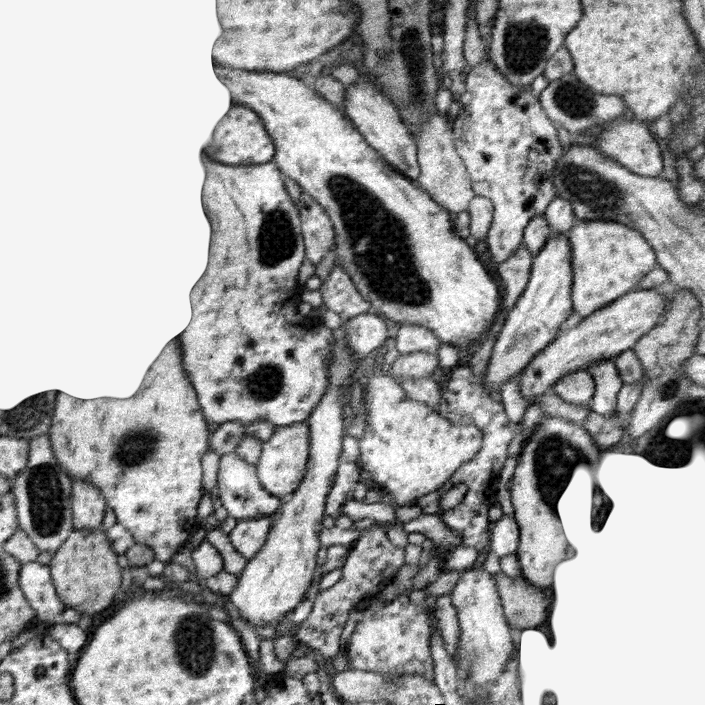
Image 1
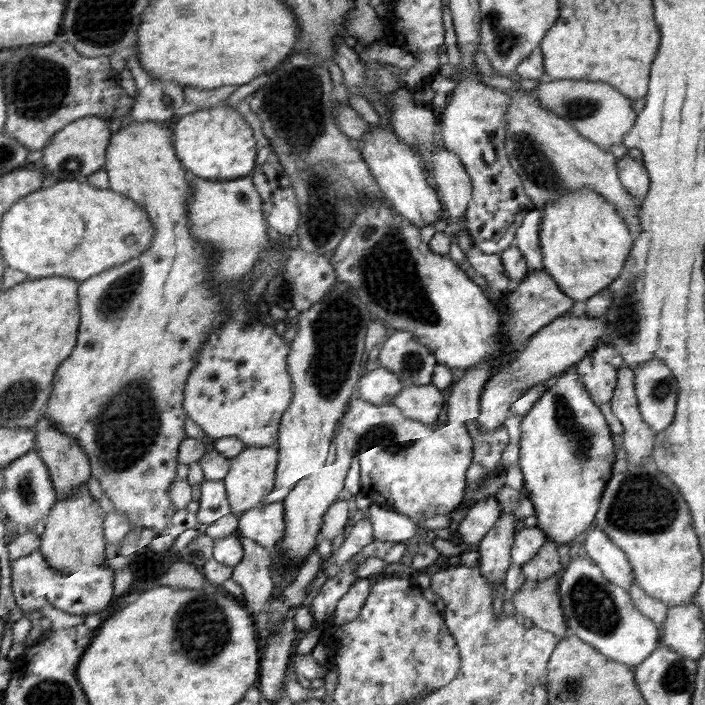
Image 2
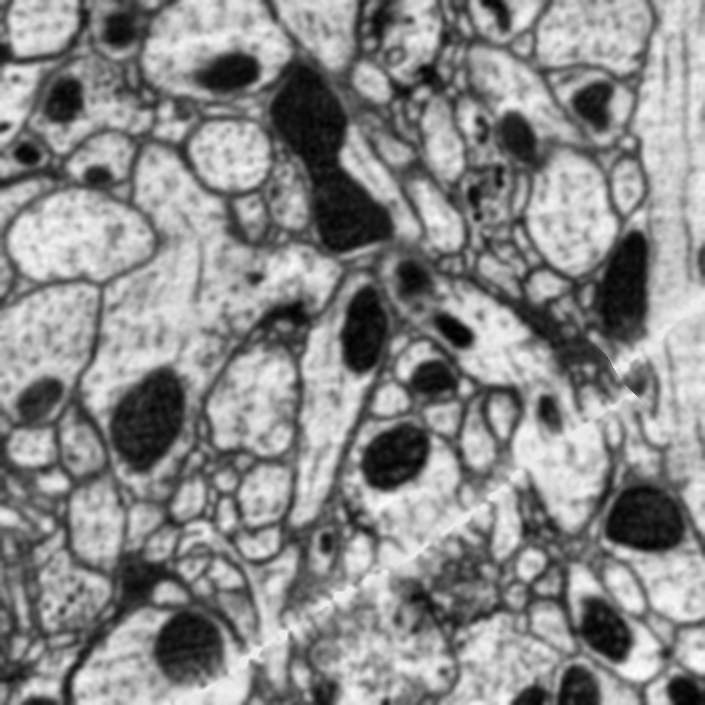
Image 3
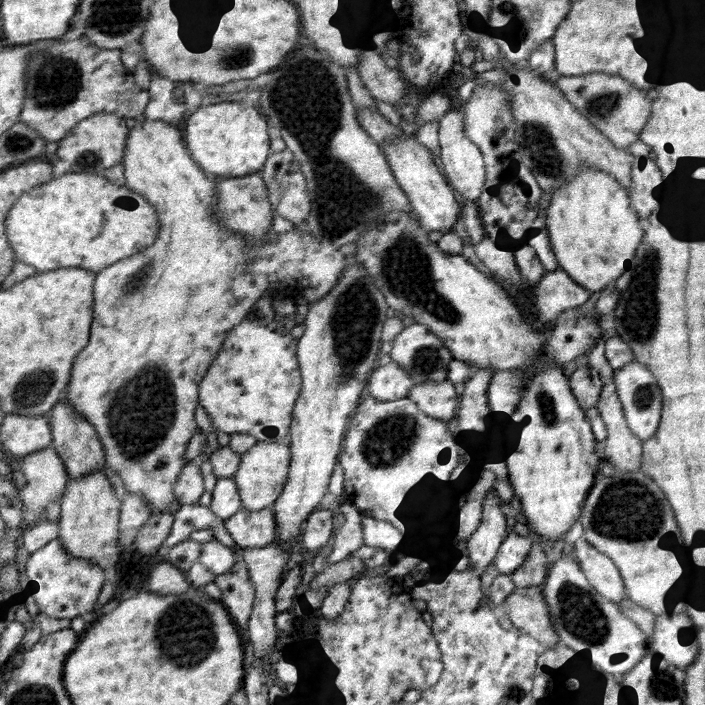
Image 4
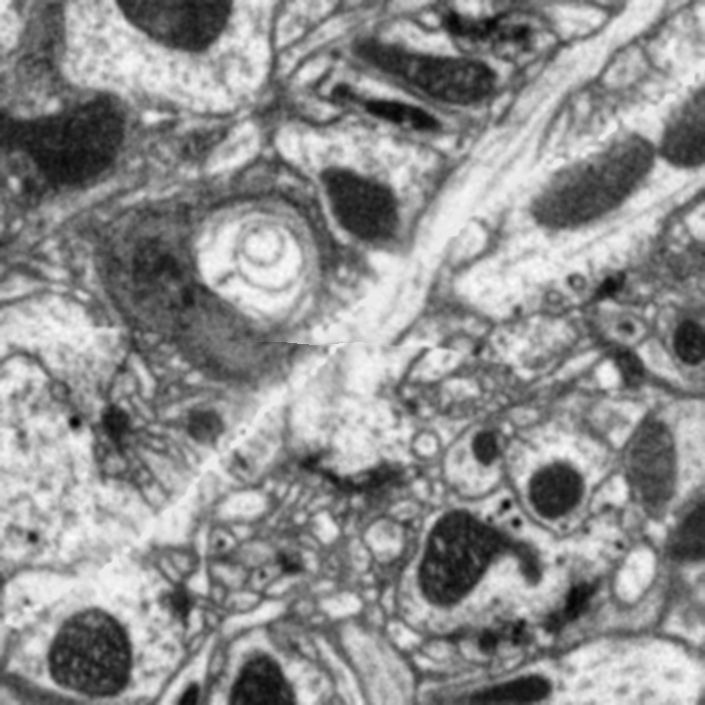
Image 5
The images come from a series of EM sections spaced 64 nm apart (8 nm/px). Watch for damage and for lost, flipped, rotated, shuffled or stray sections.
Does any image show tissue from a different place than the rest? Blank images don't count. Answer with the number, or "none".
5

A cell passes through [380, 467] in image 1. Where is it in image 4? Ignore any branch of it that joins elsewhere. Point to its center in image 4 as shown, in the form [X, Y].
[397, 463]

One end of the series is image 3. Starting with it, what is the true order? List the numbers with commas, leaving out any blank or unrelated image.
3, 4, 2, 1

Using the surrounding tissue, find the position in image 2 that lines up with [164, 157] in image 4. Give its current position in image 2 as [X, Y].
[150, 163]

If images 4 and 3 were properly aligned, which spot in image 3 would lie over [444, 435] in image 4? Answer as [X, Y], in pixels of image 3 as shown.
[449, 451]

